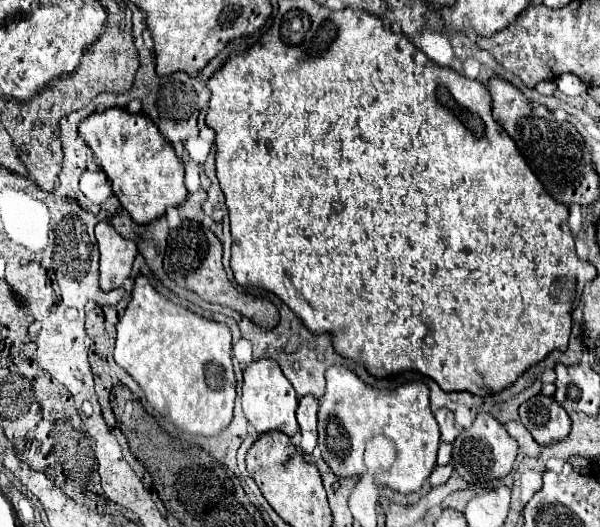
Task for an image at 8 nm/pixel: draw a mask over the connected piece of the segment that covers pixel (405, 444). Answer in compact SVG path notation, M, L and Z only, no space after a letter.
M331 367L325 377L327 391L319 403L319 449L333 473L341 479L353 477L355 473L365 473L365 443L375 435L385 435L395 441L397 459L389 471L375 475L375 483L403 495L419 491L435 467L439 447L439 427L429 409L427 385L413 381L393 391L379 391L367 387L347 367Z

